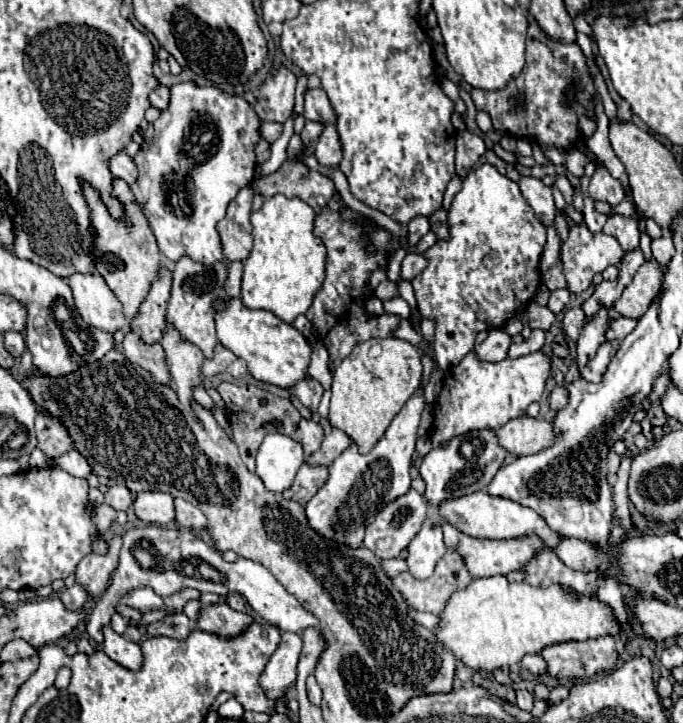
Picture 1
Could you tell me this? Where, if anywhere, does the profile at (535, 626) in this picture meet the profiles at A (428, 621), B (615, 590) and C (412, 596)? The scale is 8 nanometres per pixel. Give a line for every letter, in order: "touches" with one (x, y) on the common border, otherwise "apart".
A: touches (439, 622)
B: touches (612, 611)
C: touches (453, 593)

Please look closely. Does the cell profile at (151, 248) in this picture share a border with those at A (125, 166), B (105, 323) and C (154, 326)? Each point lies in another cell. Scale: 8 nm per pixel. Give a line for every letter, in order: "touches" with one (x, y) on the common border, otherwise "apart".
A: touches (122, 179)
B: touches (114, 294)
C: touches (149, 291)

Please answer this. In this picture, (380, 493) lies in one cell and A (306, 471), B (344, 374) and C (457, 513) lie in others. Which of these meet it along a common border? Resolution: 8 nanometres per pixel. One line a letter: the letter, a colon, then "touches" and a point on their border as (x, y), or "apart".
A: touches (320, 488)
B: touches (386, 428)
C: apart

